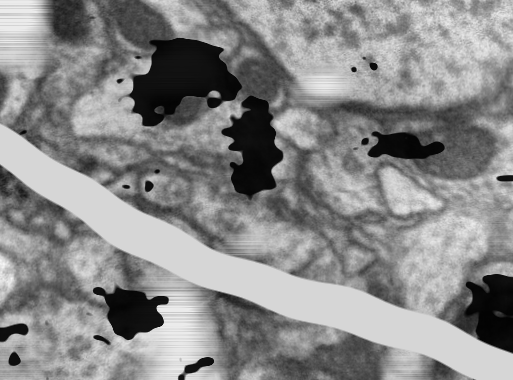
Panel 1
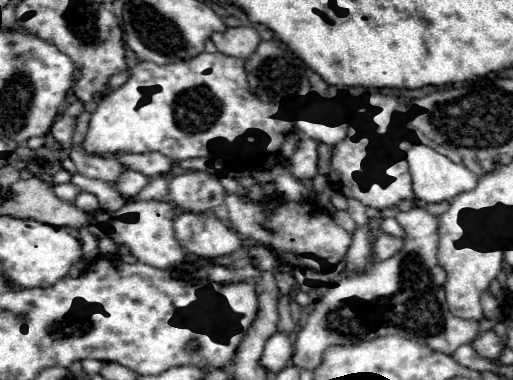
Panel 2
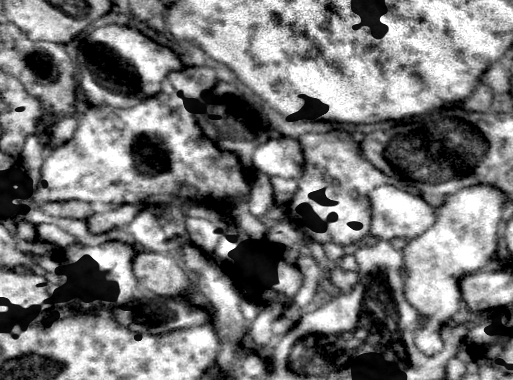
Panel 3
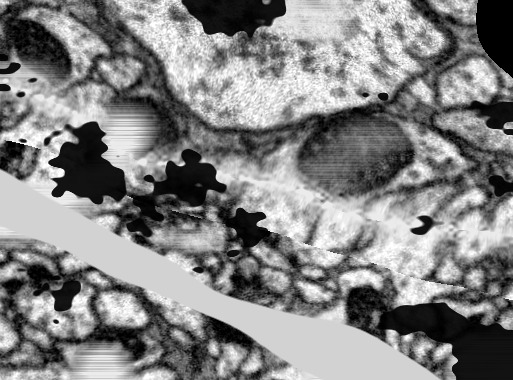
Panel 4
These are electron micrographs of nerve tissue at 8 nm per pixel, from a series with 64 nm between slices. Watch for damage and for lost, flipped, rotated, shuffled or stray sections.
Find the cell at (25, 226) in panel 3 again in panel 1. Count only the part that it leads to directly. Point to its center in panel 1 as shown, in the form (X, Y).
(19, 217)

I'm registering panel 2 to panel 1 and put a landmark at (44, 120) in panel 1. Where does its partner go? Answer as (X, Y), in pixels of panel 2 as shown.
(73, 130)

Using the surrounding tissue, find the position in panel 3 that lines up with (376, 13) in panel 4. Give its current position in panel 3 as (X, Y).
(444, 3)

